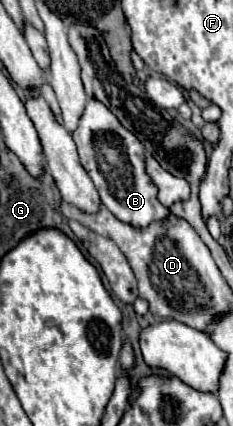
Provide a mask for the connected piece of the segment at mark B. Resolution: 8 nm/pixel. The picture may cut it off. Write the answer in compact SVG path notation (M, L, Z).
M88 98L86 108L82 112L82 118L78 122L78 130L72 134L78 158L84 170L90 174L102 204L122 222L130 222L130 226L138 226L138 230L144 230L150 226L150 222L158 222L170 214L162 202L158 202L158 188L154 182L150 182L150 176L146 174L146 160L140 138L122 126L118 118L102 102L96 98Z

